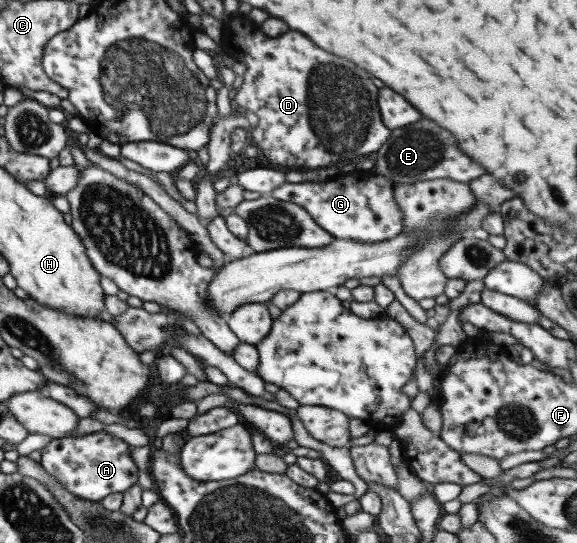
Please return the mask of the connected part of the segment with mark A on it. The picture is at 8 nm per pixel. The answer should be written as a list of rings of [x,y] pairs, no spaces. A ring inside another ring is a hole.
[[[106,431],[77,437],[54,438],[41,449],[41,465],[44,471],[56,477],[56,481],[86,501],[101,501],[111,493],[123,493],[137,485],[138,467],[130,453],[132,446]]]

